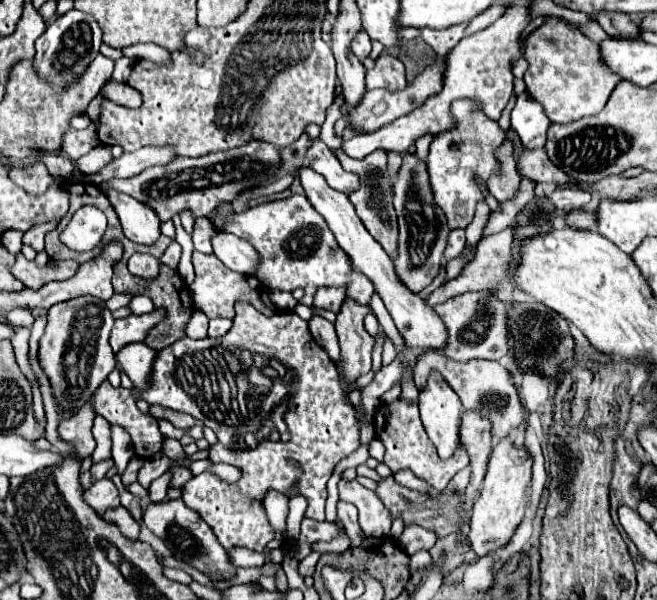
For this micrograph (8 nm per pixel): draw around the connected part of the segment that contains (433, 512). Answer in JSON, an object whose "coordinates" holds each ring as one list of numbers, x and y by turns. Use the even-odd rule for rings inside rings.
{"coordinates":[[392,475,384,477,384,479,380,479,376,483,376,495,386,505,392,519,402,517,404,525,420,525,424,529,430,529,438,537,446,537,450,533,456,533,458,527,462,525,462,499,458,495,448,495,444,491,442,499,430,499,430,497,426,497,422,493,416,493,416,491,410,491,410,489,398,485]]}

